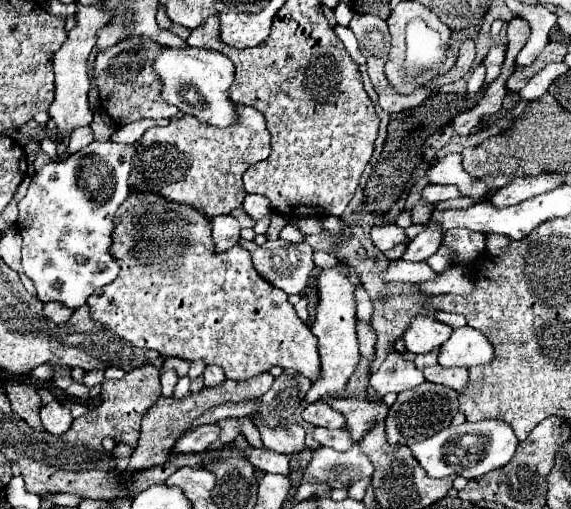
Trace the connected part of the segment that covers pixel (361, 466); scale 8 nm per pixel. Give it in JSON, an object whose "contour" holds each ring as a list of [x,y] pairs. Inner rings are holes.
{"contour":[[[354,444],[348,452],[336,452],[332,448],[320,446],[306,468],[306,478],[328,482],[332,488],[338,488],[340,482],[340,488],[344,488],[364,476],[372,476],[372,472],[374,466],[366,454],[360,452],[358,444]]]}

